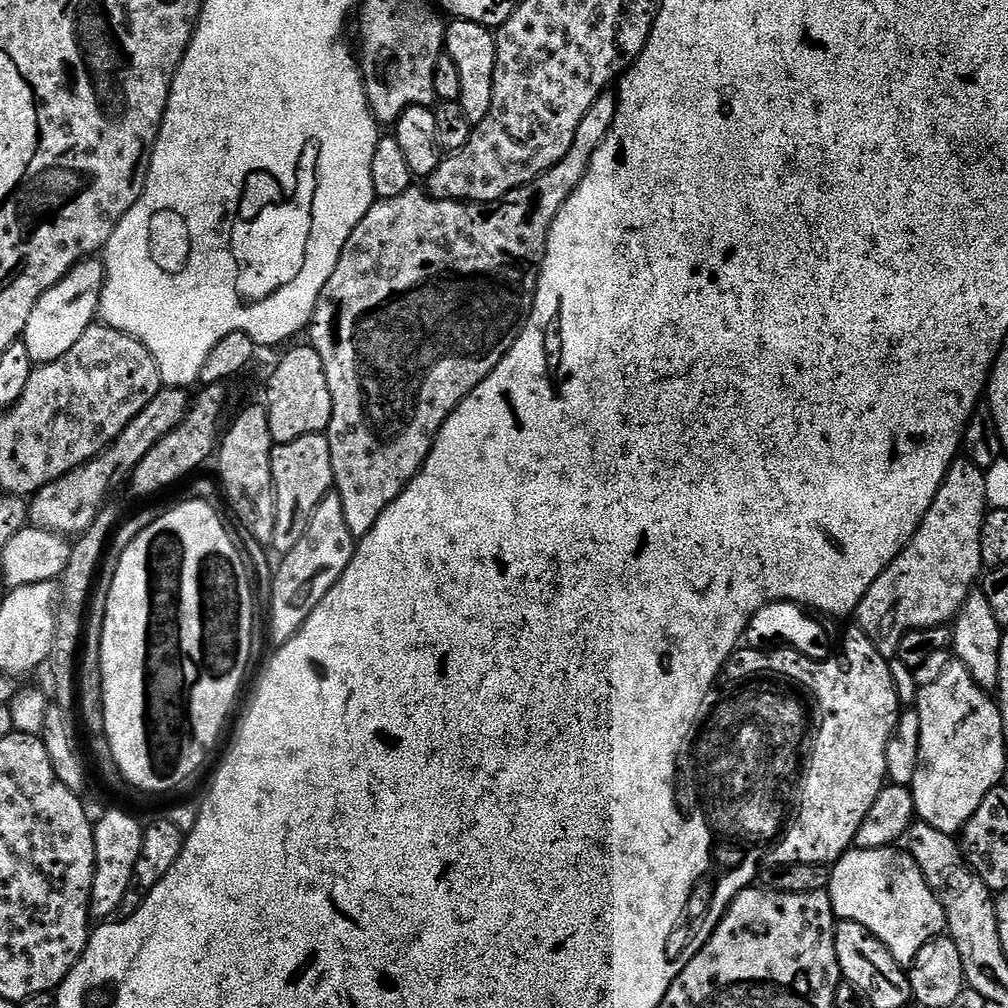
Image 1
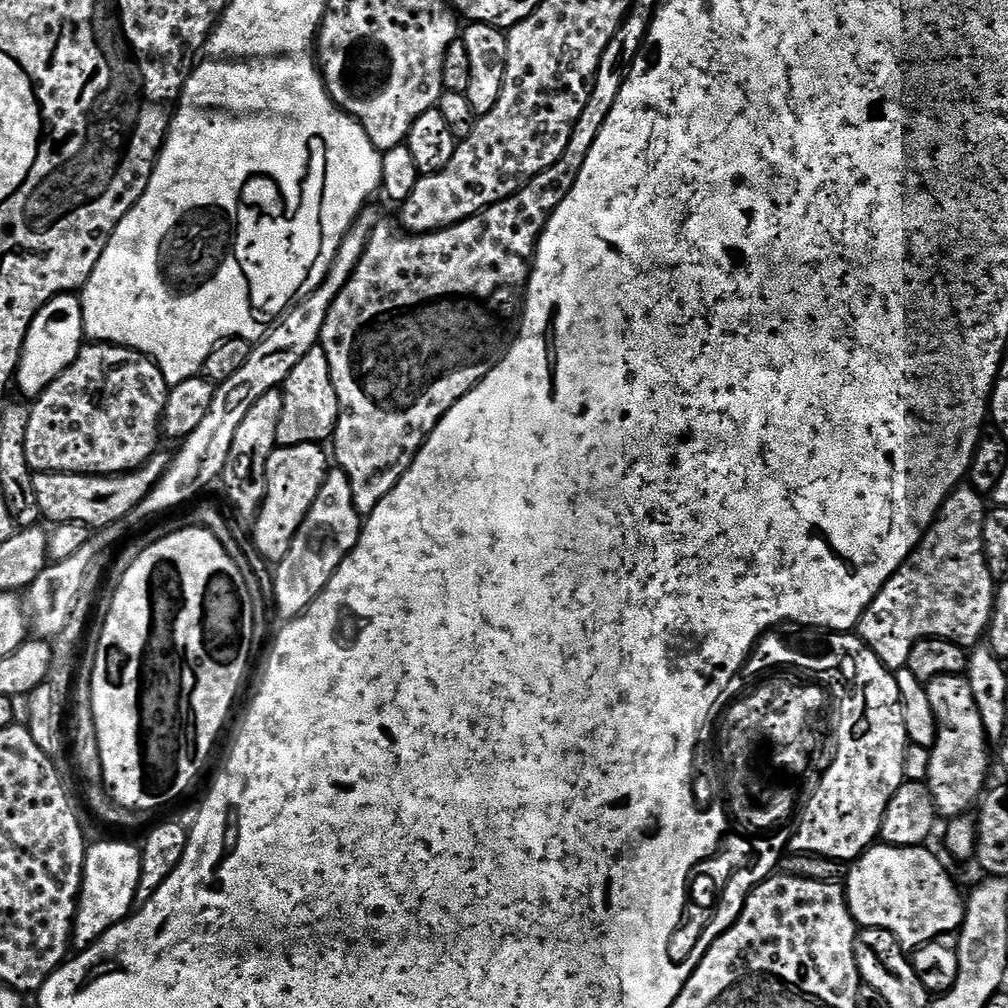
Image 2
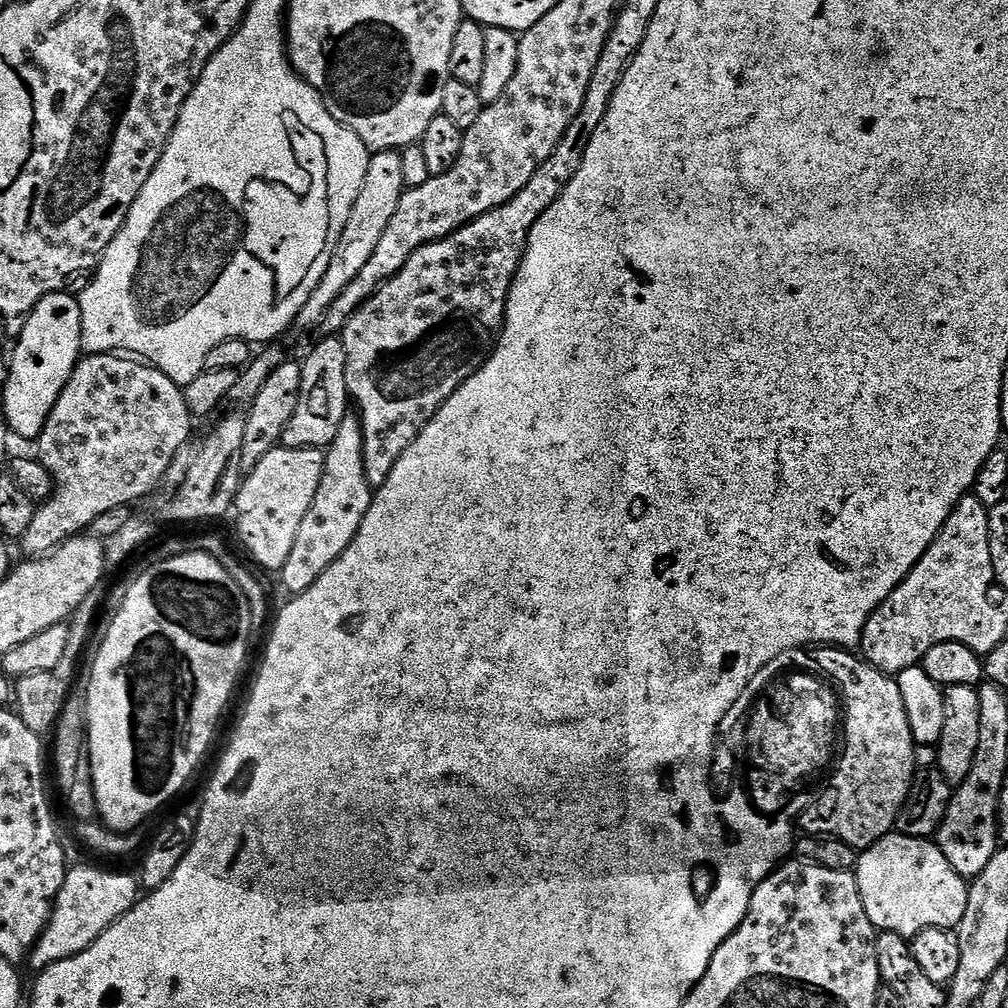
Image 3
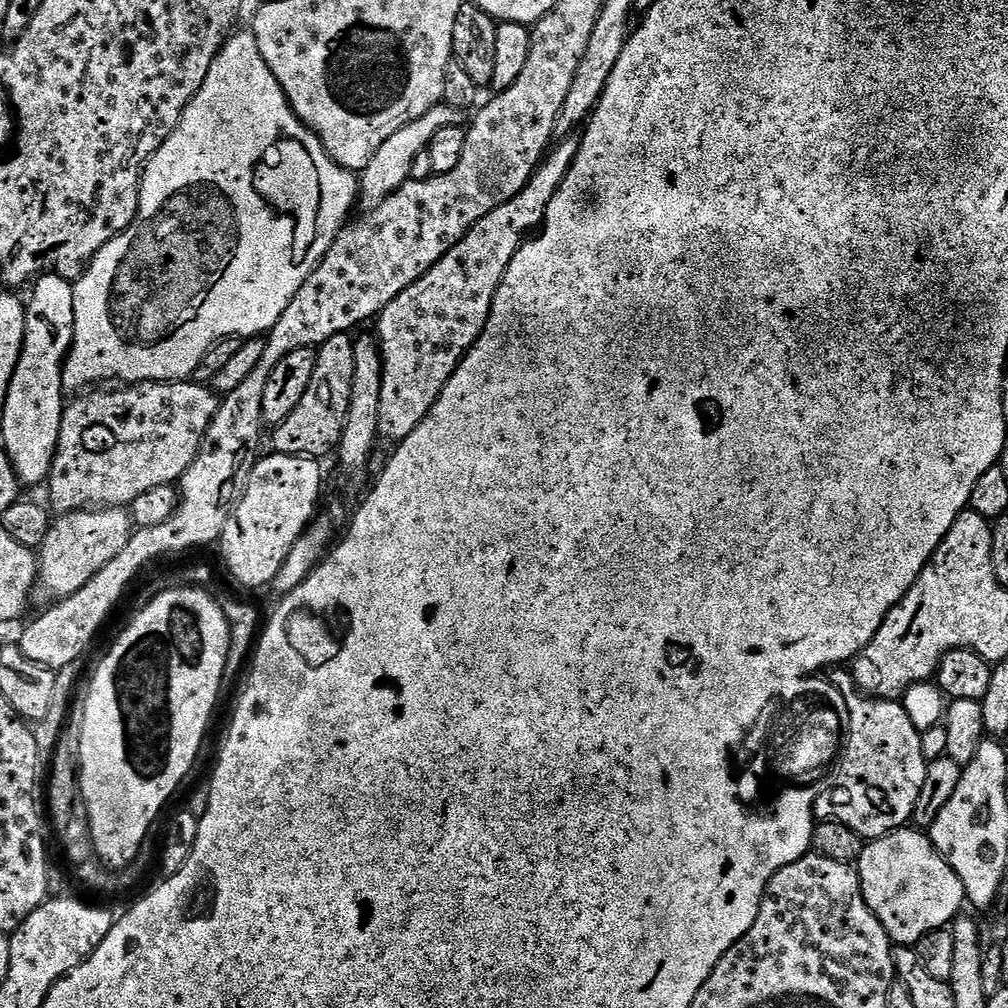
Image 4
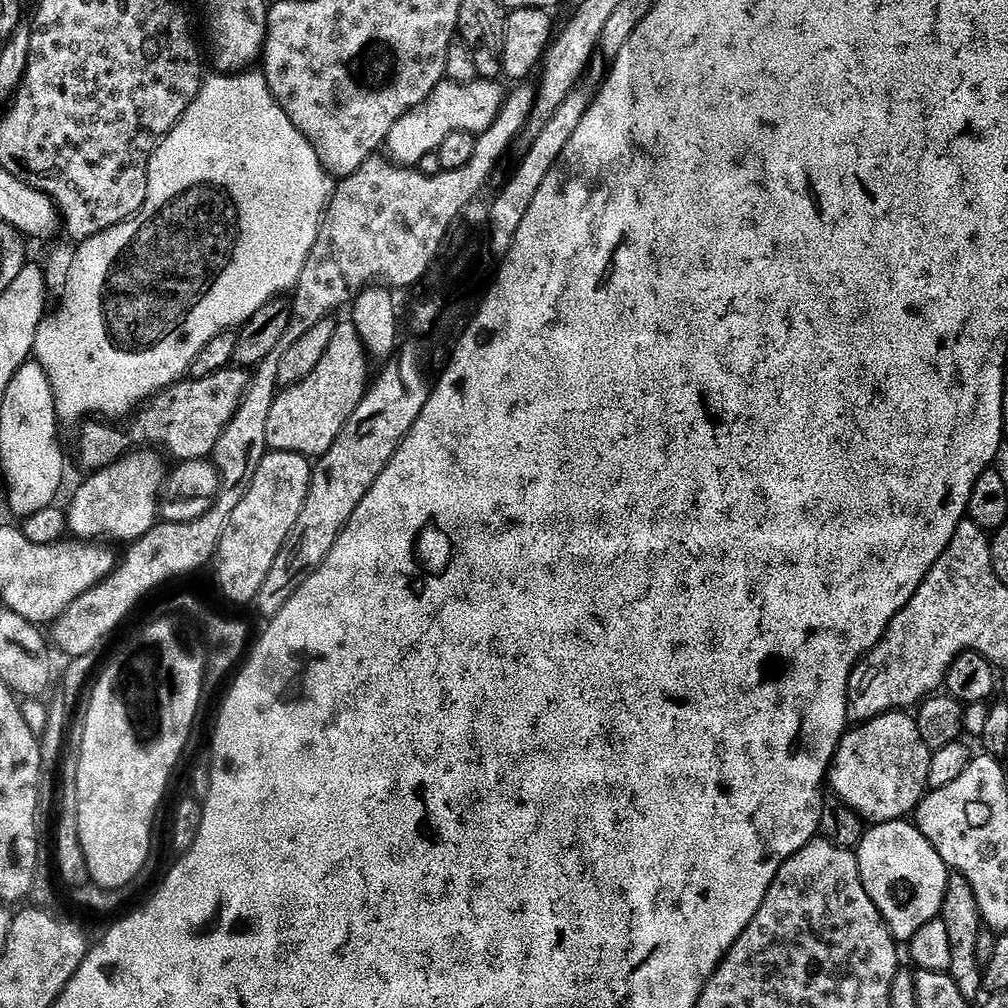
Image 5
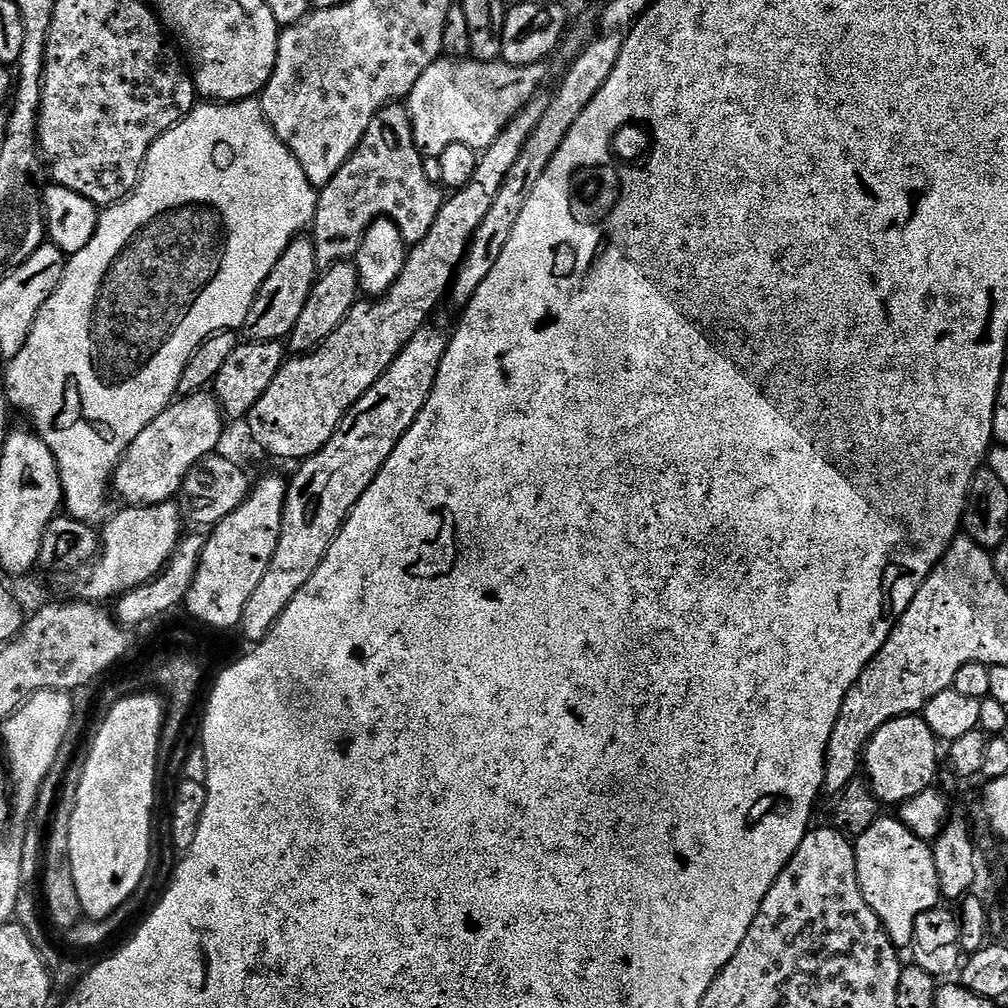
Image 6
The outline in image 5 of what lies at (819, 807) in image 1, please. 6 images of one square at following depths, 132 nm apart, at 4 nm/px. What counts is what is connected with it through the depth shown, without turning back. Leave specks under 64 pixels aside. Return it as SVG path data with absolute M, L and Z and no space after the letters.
M907 711L886 712L884 715L869 720L867 724L853 727L844 733L836 758L830 769L830 788L841 796L843 803L855 809L865 821L872 824L888 824L892 820L911 817L929 791L928 775L933 751L922 742L918 734L915 719Z

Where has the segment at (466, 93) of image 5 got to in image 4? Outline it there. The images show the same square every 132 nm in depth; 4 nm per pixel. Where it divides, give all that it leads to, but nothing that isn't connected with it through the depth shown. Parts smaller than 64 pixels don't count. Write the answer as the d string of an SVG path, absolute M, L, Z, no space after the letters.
M441 102L426 114L422 114L422 118L402 126L402 130L398 130L398 134L386 138L386 142L382 142L382 147L378 149L378 154L374 154L372 161L365 166L363 172L359 173L359 195L361 197L369 196L372 202L379 202L389 196L391 192L397 192L403 186L404 181L413 175L412 167L415 166L416 159L419 156L421 159L425 155L428 143L432 141L434 134L438 134L438 130L451 124L460 124L462 120L460 116L461 113L457 109Z

